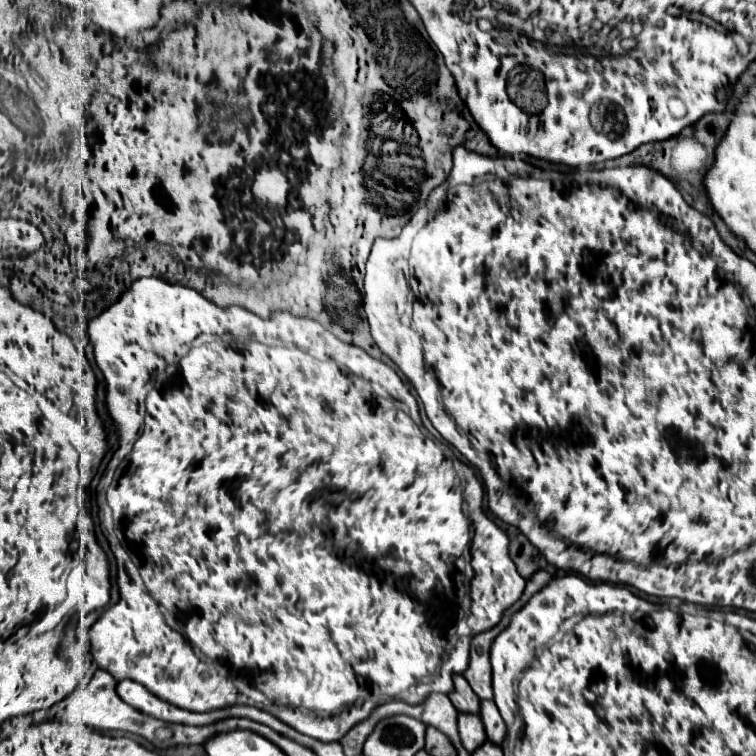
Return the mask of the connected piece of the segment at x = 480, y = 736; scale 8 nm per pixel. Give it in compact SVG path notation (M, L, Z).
M458 714L458 732L460 732L462 746L468 752L474 752L480 744L486 742L484 724L480 722L478 714Z

